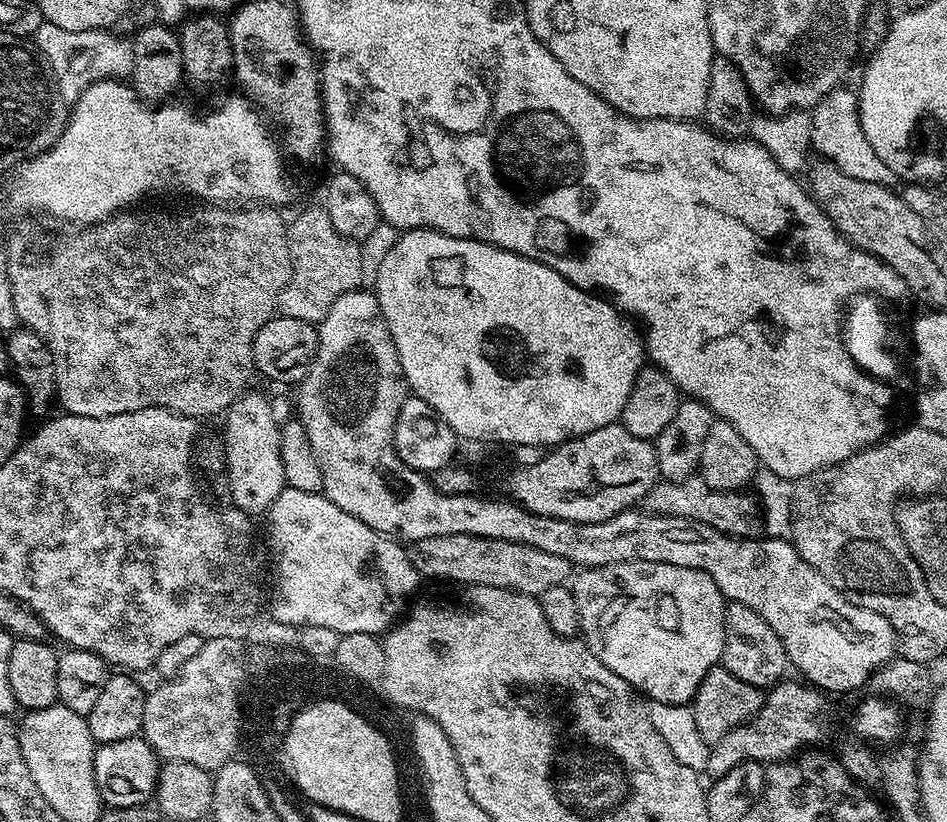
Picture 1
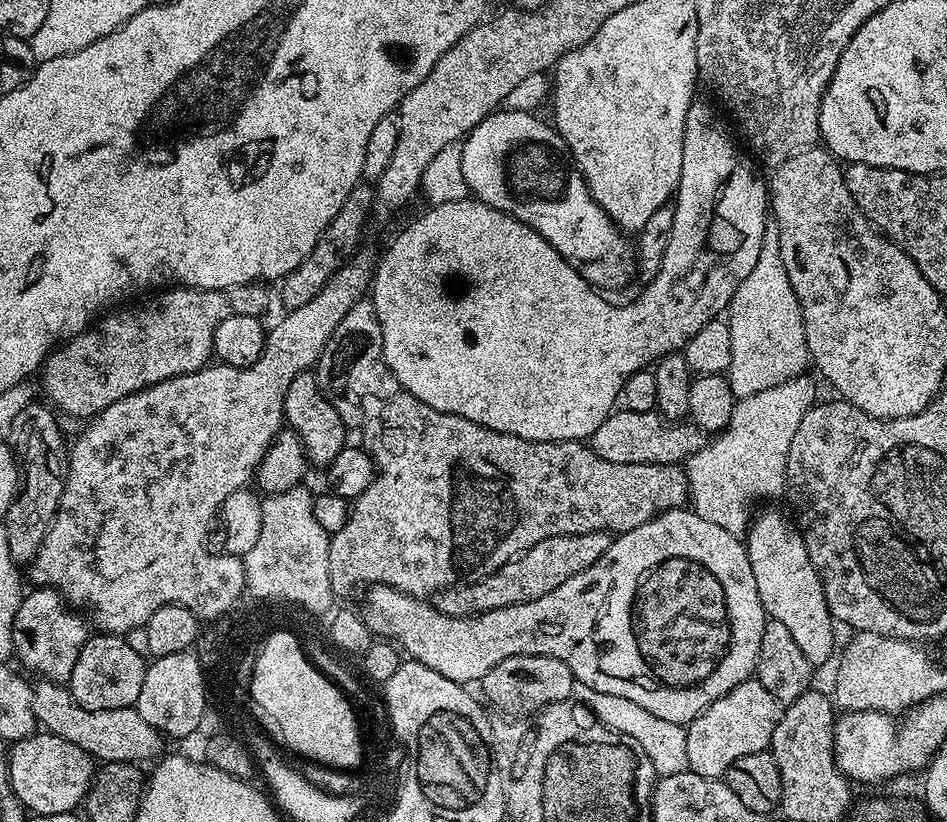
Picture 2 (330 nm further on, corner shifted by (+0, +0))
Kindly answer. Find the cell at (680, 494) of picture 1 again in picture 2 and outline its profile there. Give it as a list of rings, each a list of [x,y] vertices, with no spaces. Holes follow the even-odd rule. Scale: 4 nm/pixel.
[[[406,391],[393,396],[387,401],[385,408],[388,409],[381,416],[373,415],[363,429],[365,430],[363,447],[372,455],[372,460],[376,463],[374,482],[370,482],[370,486],[366,486],[366,490],[351,505],[346,526],[342,526],[342,530],[331,533],[329,576],[332,589],[340,598],[350,595],[355,588],[362,587],[363,589],[365,586],[374,584],[385,584],[408,596],[431,598],[443,588],[459,585],[463,580],[471,582],[494,574],[494,570],[506,566],[506,562],[530,550],[538,542],[545,540],[547,536],[577,536],[591,532],[609,534],[629,532],[672,508],[682,508],[689,503],[687,474],[679,464],[606,462],[606,458],[598,458],[598,454],[594,454],[594,450],[587,443],[579,440],[534,442],[526,438],[518,438],[514,434],[502,434],[498,430],[478,426],[478,422],[470,422],[461,416],[434,410],[426,406],[426,402],[418,402],[418,398],[414,398]]]

